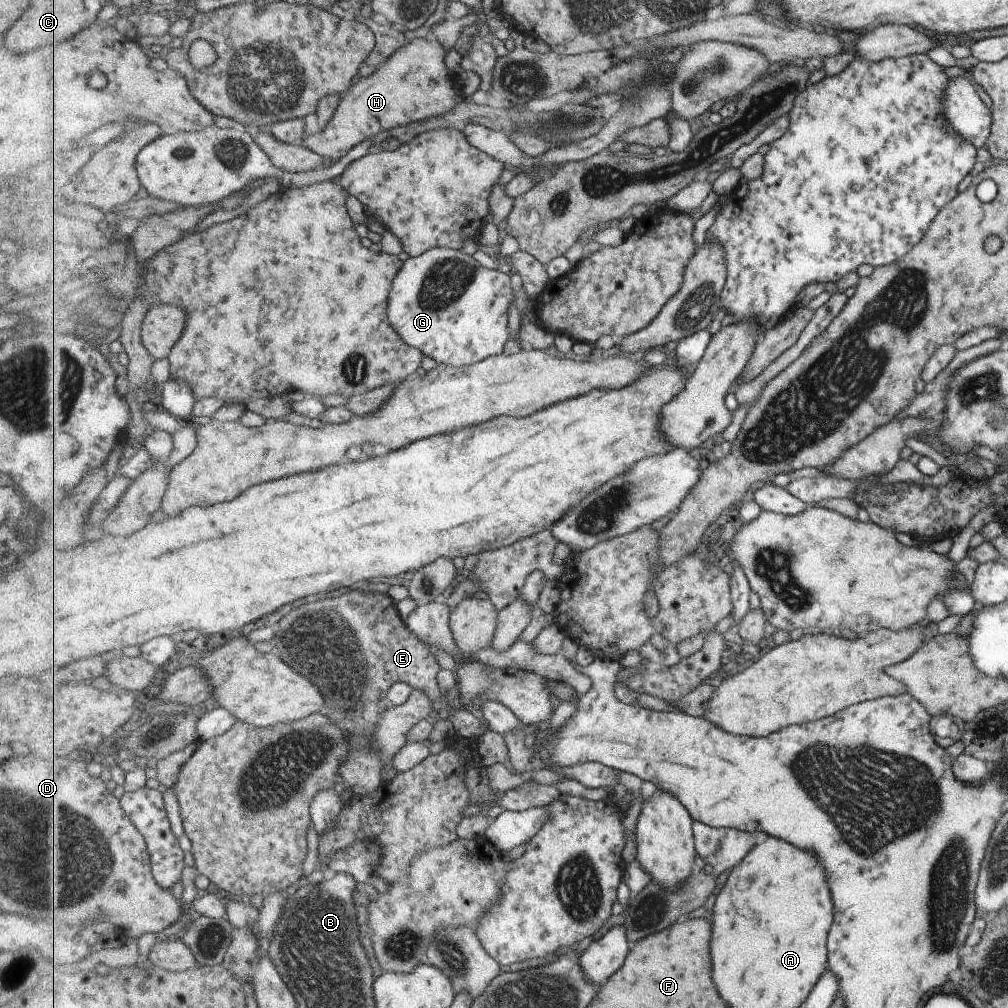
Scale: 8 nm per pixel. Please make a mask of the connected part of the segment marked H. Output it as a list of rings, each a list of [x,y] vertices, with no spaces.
[[[433,36],[415,39],[401,47],[371,75],[361,78],[350,93],[344,94],[331,122],[322,131],[308,133],[301,145],[337,160],[359,142],[383,130],[447,114],[461,99],[457,96],[460,84],[447,72],[445,56],[447,51]]]

